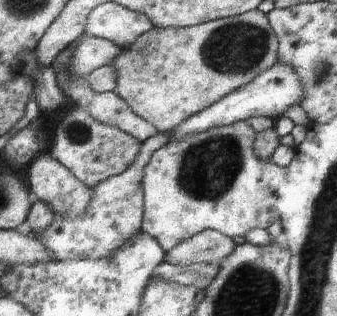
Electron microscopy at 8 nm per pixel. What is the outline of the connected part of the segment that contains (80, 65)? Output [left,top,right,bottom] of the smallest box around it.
[72,36,122,75]

